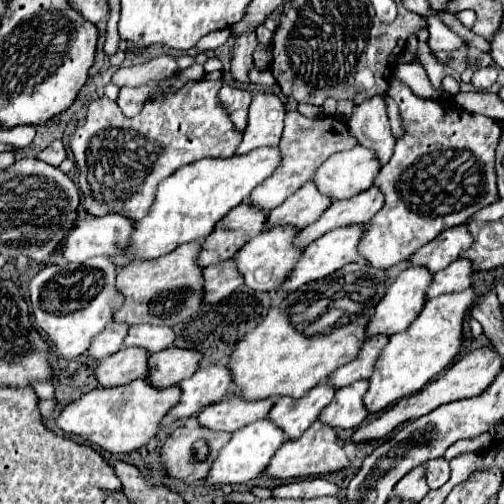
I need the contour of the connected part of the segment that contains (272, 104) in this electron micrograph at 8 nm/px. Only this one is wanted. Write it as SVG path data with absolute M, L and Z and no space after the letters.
M258 92L248 110L248 126L236 154L246 154L262 146L278 146L284 128L284 104L274 94Z

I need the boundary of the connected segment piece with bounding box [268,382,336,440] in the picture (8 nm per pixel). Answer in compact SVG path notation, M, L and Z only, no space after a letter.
M322 382L302 398L276 398L268 418L284 432L286 440L296 440L306 428L312 426L312 422L316 422L318 414L332 402L334 394L334 388Z

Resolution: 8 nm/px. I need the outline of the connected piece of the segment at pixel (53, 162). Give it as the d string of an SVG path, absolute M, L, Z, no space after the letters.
M54 140L48 148L44 148L38 156L38 160L50 164L50 166L60 166L60 162L66 158L66 148L62 144L62 140Z

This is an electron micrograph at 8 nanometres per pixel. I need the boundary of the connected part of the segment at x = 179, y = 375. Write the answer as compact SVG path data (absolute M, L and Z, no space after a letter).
M166 348L148 356L148 376L146 380L154 388L176 386L184 378L190 378L198 370L202 354L198 350Z

